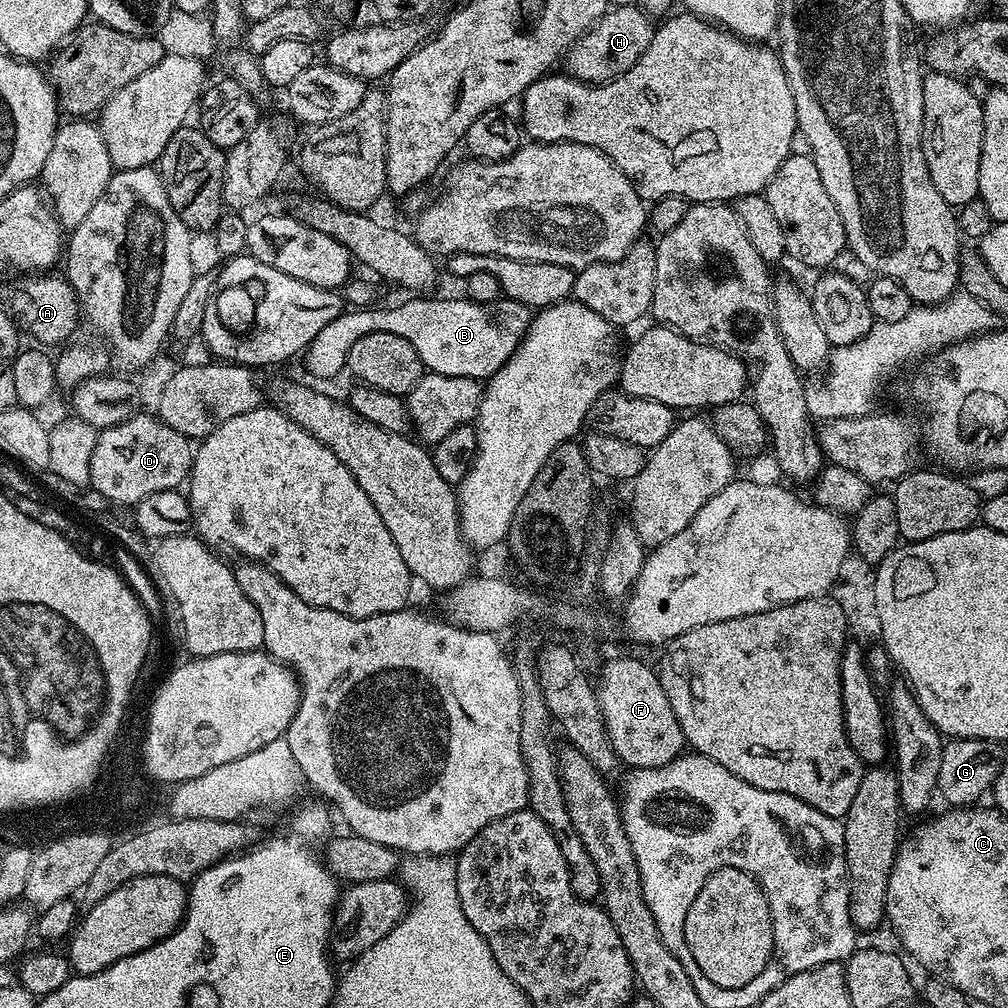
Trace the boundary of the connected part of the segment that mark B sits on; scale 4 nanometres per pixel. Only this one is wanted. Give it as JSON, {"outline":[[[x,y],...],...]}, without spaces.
{"outline":[[[404,298],[401,304],[393,308],[380,308],[381,306],[369,306],[355,310],[341,311],[340,317],[330,326],[322,326],[318,334],[309,342],[308,347],[302,353],[302,361],[308,367],[312,376],[320,380],[328,380],[341,371],[345,371],[350,354],[350,346],[358,342],[366,334],[381,332],[382,334],[398,334],[398,338],[406,338],[414,350],[418,350],[418,358],[424,364],[428,372],[437,372],[443,376],[457,376],[458,378],[474,378],[484,382],[510,359],[516,348],[528,334],[528,327],[534,317],[533,309],[522,306],[522,302],[514,302],[507,298],[501,298],[494,302],[474,302],[467,298],[460,300],[428,300],[432,298]]]}

